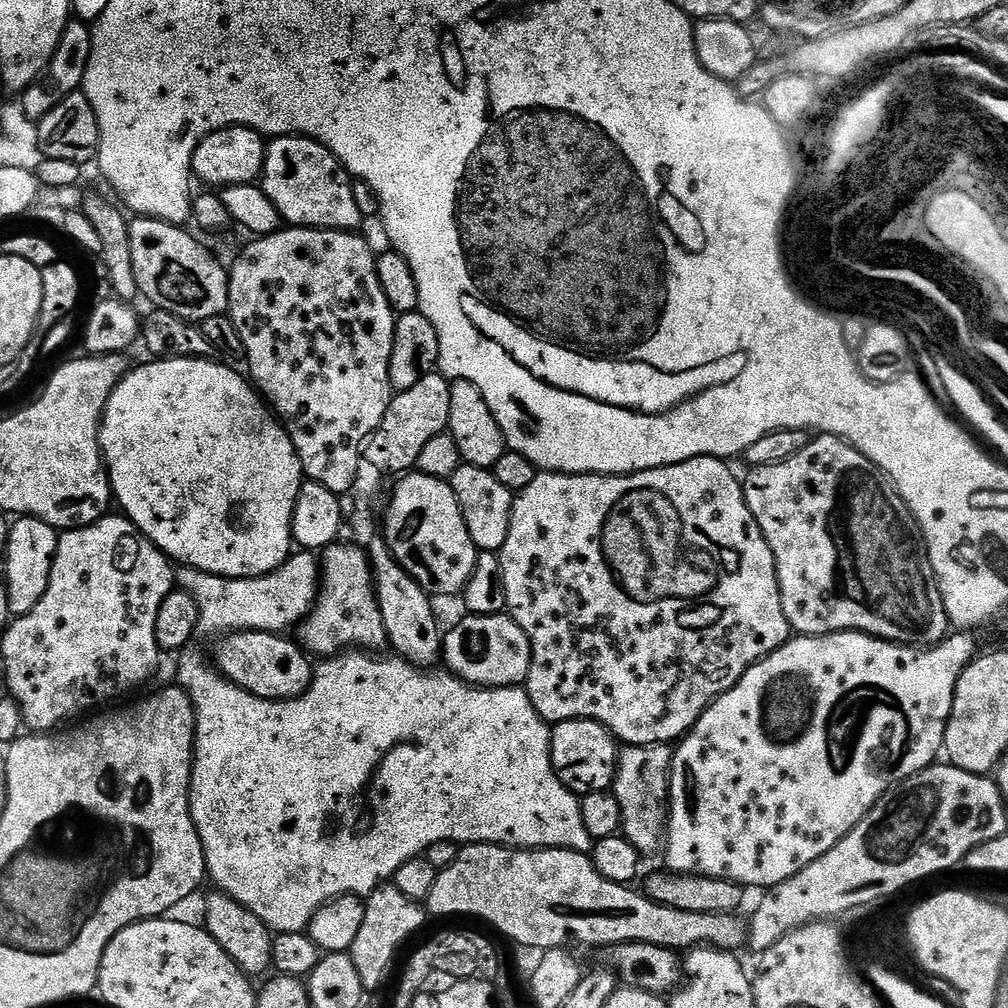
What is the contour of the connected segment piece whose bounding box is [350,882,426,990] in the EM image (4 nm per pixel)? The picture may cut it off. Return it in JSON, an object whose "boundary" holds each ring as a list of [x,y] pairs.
{"boundary":[[[392,882],[381,884],[366,897],[362,930],[358,930],[358,938],[354,938],[350,949],[364,989],[380,988],[387,982],[392,972],[392,963],[396,960],[396,951],[423,926],[424,916],[425,909],[417,901],[406,898],[406,894],[402,894],[402,890],[398,890]]]}

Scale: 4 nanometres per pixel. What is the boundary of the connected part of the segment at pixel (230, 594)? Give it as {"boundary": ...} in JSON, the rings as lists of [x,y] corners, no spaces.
{"boundary":[[[300,550],[274,571],[248,579],[226,579],[181,567],[176,572],[176,582],[192,595],[198,606],[197,631],[201,635],[222,636],[243,631],[280,634],[288,626],[295,627],[311,612],[319,591],[319,561],[313,553]]]}

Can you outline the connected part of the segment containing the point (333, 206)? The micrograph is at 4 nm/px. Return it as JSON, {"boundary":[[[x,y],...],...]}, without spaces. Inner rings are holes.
{"boundary":[[[277,136],[267,141],[264,150],[264,165],[258,177],[259,187],[263,188],[266,198],[278,210],[285,225],[298,228],[334,228],[338,232],[359,229],[360,204],[356,201],[353,181],[344,170],[343,164],[325,144],[319,144],[308,136]]]}

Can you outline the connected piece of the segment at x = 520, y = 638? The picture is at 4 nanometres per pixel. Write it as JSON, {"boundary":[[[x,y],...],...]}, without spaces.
{"boundary":[[[469,614],[443,637],[442,660],[448,663],[445,664],[447,671],[459,676],[466,684],[478,688],[515,688],[527,681],[532,651],[522,626],[518,626],[511,616]]]}

